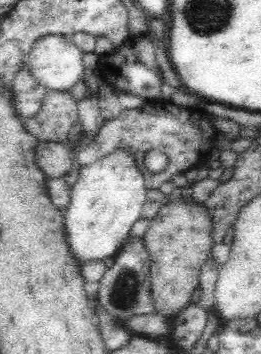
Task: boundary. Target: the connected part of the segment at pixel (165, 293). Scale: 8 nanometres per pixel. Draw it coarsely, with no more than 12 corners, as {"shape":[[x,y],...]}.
{"shape":[[168,202],[150,219],[148,294],[173,320],[215,244],[202,204]]}

